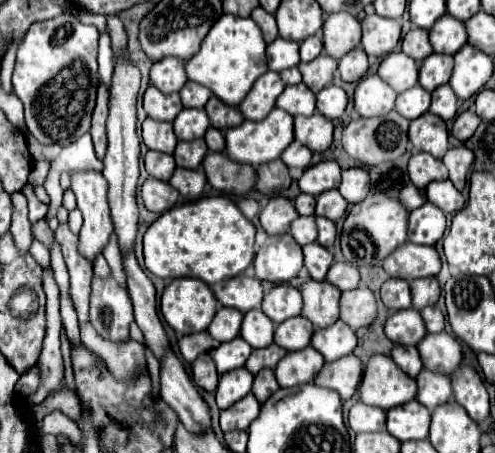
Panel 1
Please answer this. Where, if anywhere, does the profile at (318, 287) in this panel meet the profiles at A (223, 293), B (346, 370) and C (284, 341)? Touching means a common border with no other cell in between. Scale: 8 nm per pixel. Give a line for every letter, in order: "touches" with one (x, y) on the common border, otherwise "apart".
A: apart
B: apart
C: touches (309, 320)

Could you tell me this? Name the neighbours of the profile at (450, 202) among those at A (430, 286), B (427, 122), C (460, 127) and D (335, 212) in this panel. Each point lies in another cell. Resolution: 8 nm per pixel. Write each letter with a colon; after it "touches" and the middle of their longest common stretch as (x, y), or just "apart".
A: apart
B: apart
C: apart
D: apart

